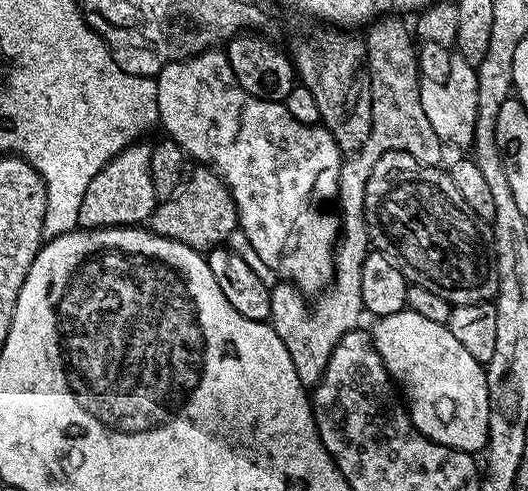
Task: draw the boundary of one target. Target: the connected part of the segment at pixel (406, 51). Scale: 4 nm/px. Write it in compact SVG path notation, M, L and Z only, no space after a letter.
M383 16L369 23L365 31L367 34L364 34L366 68L370 72L372 132L368 132L368 140L364 140L359 150L343 161L338 177L336 206L340 211L340 233L334 252L334 280L322 296L326 298L310 307L306 303L307 295L292 283L278 280L270 286L269 324L276 336L284 340L284 348L288 348L292 364L296 364L296 376L300 376L302 385L307 388L317 386L328 368L328 360L336 344L346 335L346 331L359 329L361 322L358 321L364 318L360 272L364 268L364 260L372 252L370 233L366 227L364 188L376 160L380 160L380 156L389 150L403 150L425 166L438 166L441 163L444 144L436 132L432 132L432 124L428 124L428 116L424 116L424 108L420 104L420 73L418 54L414 51L415 39L411 27L409 30L398 18L401 17Z

